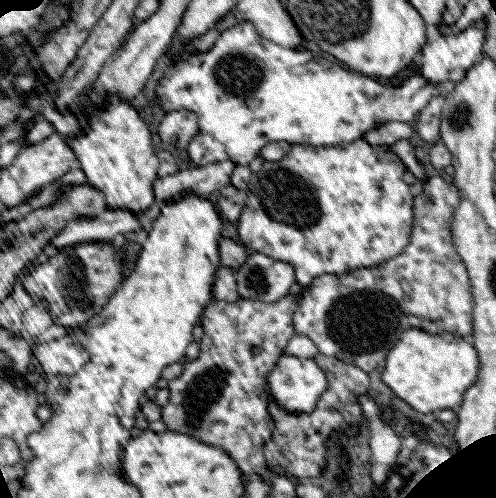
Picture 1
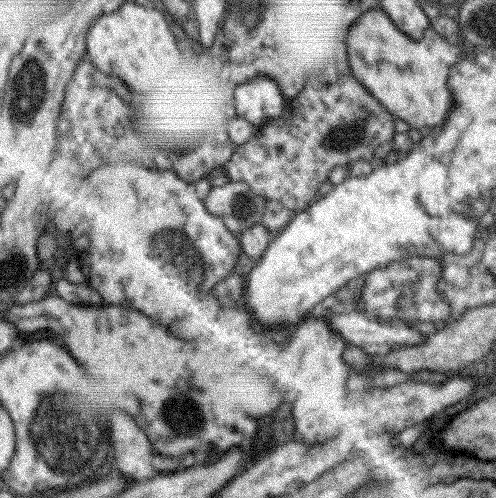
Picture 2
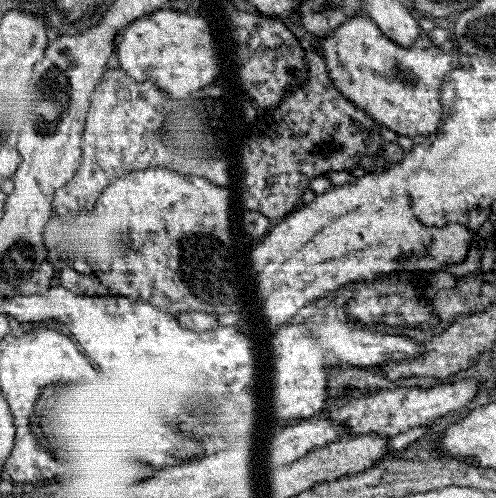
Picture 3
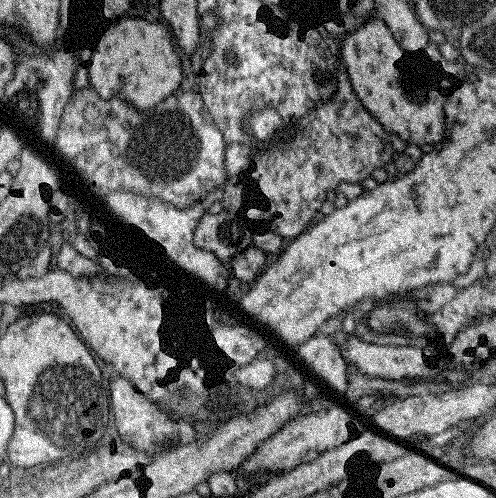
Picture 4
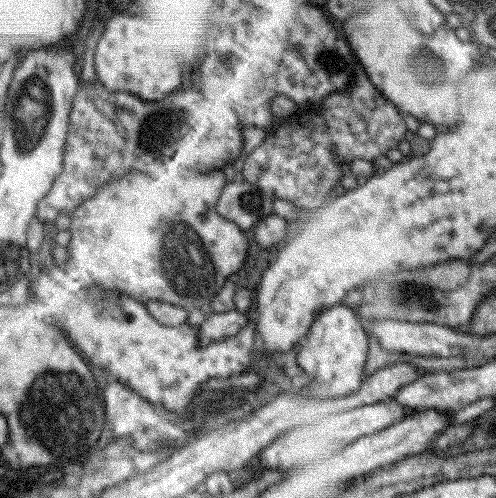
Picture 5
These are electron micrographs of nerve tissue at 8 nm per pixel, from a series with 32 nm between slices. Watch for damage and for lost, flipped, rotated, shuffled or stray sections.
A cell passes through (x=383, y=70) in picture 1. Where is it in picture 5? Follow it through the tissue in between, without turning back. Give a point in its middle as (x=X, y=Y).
(x=44, y=390)

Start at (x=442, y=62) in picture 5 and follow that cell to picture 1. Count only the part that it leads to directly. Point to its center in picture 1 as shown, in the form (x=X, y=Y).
(x=171, y=471)

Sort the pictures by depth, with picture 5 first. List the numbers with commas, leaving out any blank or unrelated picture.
5, 4, 3, 2, 1

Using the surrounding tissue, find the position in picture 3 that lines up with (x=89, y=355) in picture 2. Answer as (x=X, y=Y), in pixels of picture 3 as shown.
(x=97, y=345)

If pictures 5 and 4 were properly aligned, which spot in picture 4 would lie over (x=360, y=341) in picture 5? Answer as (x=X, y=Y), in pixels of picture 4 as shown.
(x=341, y=365)

